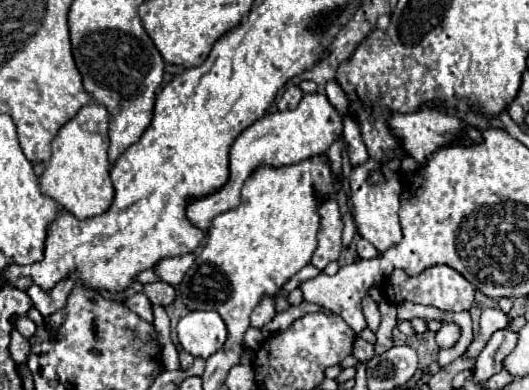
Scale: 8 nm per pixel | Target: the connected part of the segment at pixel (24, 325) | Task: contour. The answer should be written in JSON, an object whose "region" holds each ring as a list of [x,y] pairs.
{"region":[[[28,317],[17,320],[17,330],[26,338],[32,337],[36,332],[36,325]]]}

